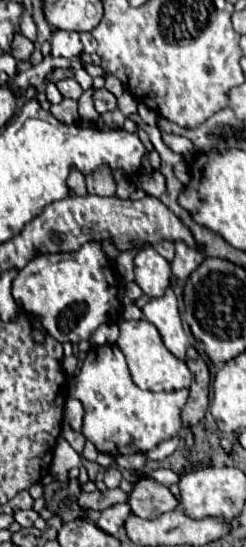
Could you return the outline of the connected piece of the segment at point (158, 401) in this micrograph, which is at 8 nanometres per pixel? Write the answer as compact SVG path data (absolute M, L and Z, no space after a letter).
M103 345L87 353L75 387L71 389L71 397L83 403L85 417L81 433L85 439L89 439L99 453L117 457L139 451L147 453L161 441L177 435L181 429L181 407L185 405L189 391L181 389L173 393L153 393L139 389L129 375L129 367L121 349L117 345Z

